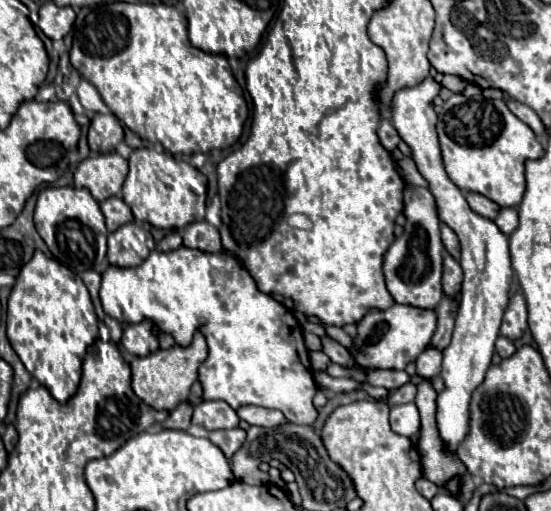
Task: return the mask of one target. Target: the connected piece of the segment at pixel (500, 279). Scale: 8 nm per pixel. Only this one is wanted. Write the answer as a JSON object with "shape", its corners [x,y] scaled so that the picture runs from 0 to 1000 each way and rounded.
{"shape":[[[773,153],[766,164],[733,172],[719,180],[711,192],[711,247],[722,254],[722,266],[740,282],[748,297],[748,313],[759,325],[759,337],[777,356],[777,368],[791,391],[795,427],[817,442],[838,477],[838,505],[835,521],[842,528],[838,548],[838,591],[828,614],[828,638],[820,654],[820,669],[806,685],[802,705],[802,740],[806,740],[806,767],[795,771],[795,841],[802,861],[809,865],[813,881],[828,881],[835,861],[849,849],[849,791],[853,775],[868,751],[875,751],[882,724],[889,720],[889,705],[897,693],[897,669],[907,658],[911,614],[926,591],[926,564],[933,556],[933,528],[926,517],[926,489],[922,466],[904,450],[904,442],[868,423],[846,395],[842,376],[813,352],[806,333],[799,278],[791,262],[791,219],[784,211],[788,188],[795,188],[799,164],[784,153]]]}

